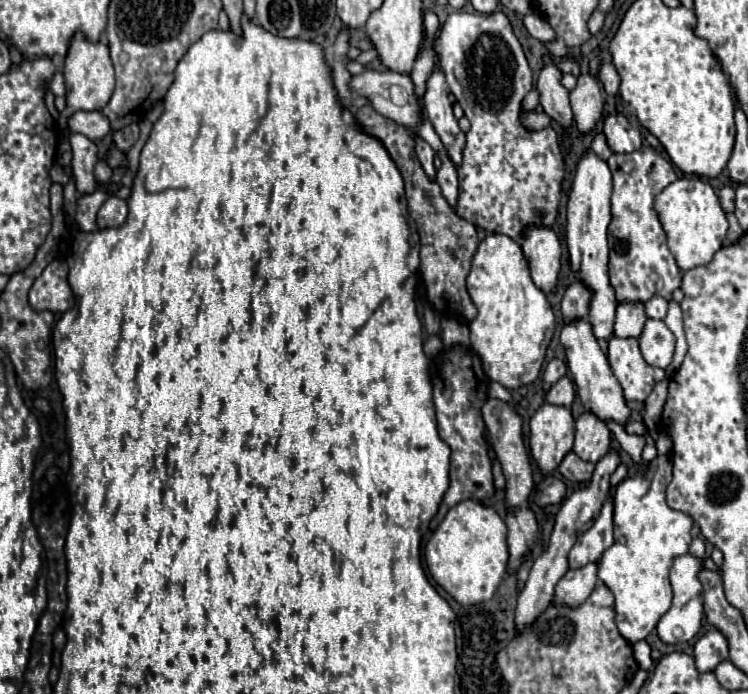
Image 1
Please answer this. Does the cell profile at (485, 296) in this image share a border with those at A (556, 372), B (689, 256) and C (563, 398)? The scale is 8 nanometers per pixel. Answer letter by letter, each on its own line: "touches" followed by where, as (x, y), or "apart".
A: touches (542, 370)
B: apart
C: apart

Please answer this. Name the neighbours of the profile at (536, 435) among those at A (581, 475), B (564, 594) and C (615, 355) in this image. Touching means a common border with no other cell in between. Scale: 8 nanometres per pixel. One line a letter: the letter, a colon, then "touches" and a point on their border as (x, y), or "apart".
A: touches (562, 459)
B: apart
C: apart

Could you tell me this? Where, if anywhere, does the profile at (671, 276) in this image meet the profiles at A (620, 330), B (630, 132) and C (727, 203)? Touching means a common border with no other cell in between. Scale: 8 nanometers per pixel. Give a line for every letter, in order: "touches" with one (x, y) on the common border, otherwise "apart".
A: touches (631, 301)
B: touches (627, 153)
C: apart

